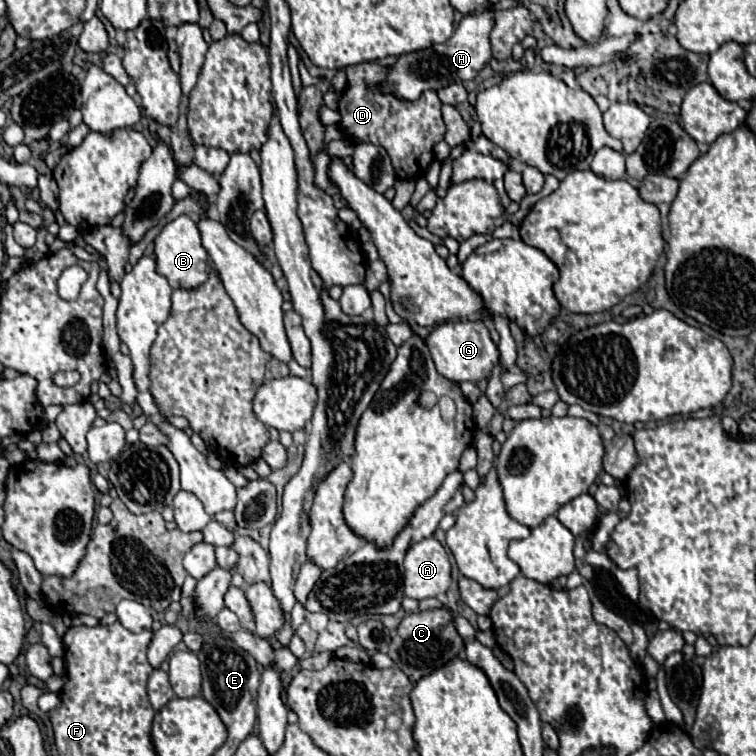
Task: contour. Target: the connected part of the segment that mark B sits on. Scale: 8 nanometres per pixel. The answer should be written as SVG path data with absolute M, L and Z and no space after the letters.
M179 216L161 230L161 234L155 238L155 258L157 258L157 272L165 276L169 280L169 286L175 290L177 288L195 290L207 280L211 272L209 254L201 244L201 232L189 216Z

